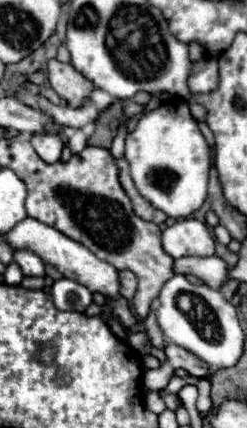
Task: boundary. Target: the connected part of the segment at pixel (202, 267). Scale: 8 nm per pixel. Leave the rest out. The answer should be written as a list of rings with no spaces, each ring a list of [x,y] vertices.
[[[220,256],[210,258],[178,258],[174,260],[176,274],[194,274],[208,288],[222,288],[228,282],[228,264]]]

